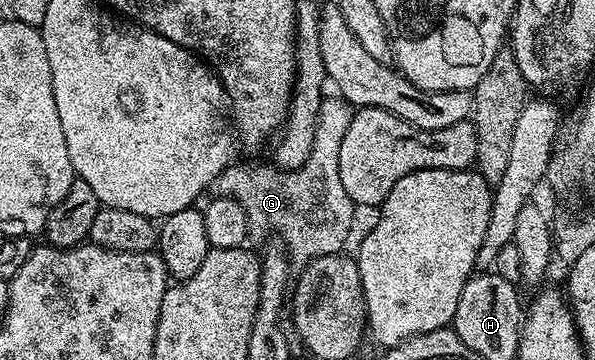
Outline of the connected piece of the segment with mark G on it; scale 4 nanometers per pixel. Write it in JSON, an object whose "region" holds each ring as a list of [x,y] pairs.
{"region":[[[322,97],[319,120],[315,124],[315,144],[311,144],[311,156],[301,166],[272,174],[261,166],[230,164],[215,183],[220,197],[243,204],[254,235],[273,233],[269,235],[280,239],[290,259],[297,264],[342,253],[353,230],[355,204],[344,191],[343,180],[339,180],[339,152],[355,110],[344,98],[332,97]]]}

